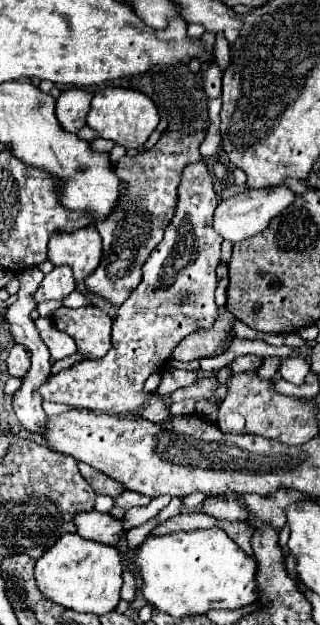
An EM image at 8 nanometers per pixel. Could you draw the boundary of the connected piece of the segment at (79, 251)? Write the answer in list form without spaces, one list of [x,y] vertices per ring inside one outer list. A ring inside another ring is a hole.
[[[95,226],[77,232],[55,232],[47,246],[49,260],[55,266],[71,266],[77,282],[83,282],[101,262],[101,236]]]

